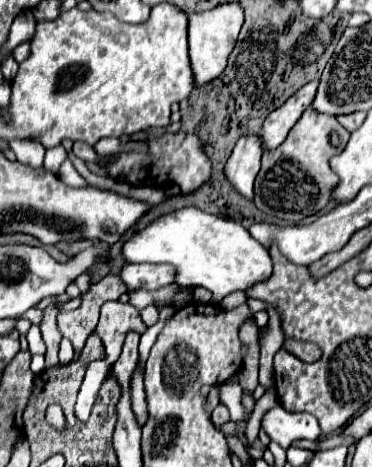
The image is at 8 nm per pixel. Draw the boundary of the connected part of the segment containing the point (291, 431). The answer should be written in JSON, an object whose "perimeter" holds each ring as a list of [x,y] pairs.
{"perimeter":[[[274,407],[264,413],[262,429],[284,449],[288,449],[294,439],[316,441],[320,437],[318,421],[310,413],[290,413],[282,407]]]}

